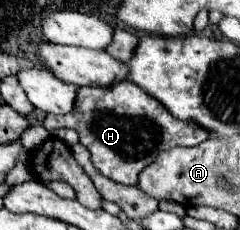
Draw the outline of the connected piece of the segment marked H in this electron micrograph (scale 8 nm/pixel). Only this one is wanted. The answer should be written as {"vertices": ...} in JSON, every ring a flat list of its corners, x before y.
{"vertices":[[126,80,124,82,114,82,114,86,110,86,110,88,98,88,98,86,82,86,82,88,78,88,74,110,70,114,62,114,62,116,46,114,44,128,48,132,52,132,52,134,56,130,60,130,60,128,72,128,72,130,76,130,78,136,80,136,80,144,86,146,88,152,92,154,94,166,104,176,112,178,114,182,132,184,132,186,136,184,138,174,148,164,152,164,154,158,158,158,160,152,176,148,176,146,194,146,194,144,200,144,200,142,210,138,210,134,206,134,204,128,200,128,194,122,184,122,184,120,178,120,178,118,170,116,170,112,158,100,154,100,142,88,138,88,138,86,134,86,132,82,126,82]]}

